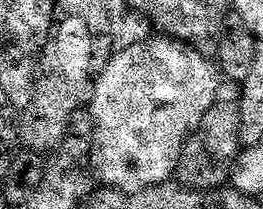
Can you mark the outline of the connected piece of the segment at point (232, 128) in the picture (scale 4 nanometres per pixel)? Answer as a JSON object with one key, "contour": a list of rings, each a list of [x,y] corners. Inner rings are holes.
{"contour":[[[215,101],[212,106],[205,108],[205,116],[201,116],[198,124],[191,129],[191,135],[185,139],[179,149],[179,159],[175,165],[174,177],[183,186],[191,186],[195,190],[218,190],[228,185],[231,172],[235,169],[235,160],[241,153],[241,112],[234,101]]]}

